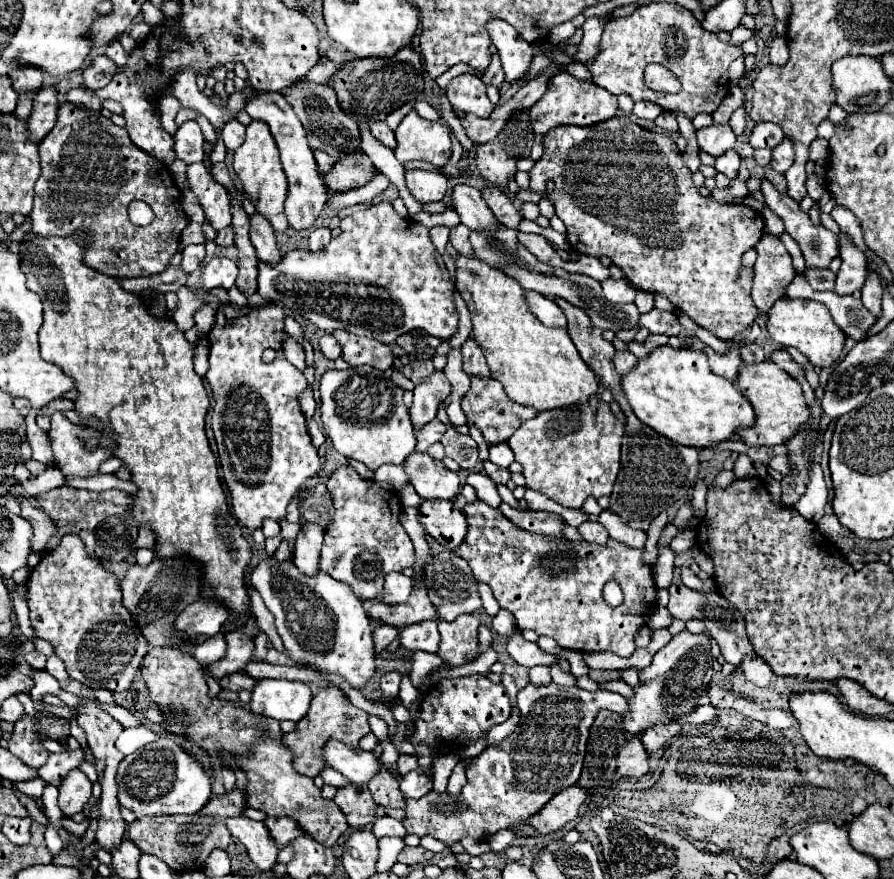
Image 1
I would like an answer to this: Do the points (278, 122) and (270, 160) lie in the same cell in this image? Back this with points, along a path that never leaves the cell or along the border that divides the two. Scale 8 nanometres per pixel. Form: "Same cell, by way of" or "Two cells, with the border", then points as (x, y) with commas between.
Two cells, with the border (253, 120), (263, 121), (268, 125), (270, 133), (274, 137), (274, 141), (279, 149), (281, 164), (288, 180), (285, 214), (289, 228)

